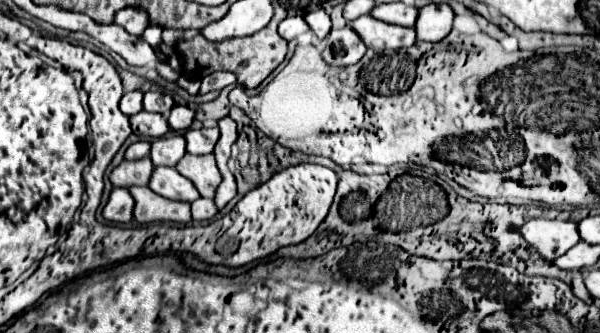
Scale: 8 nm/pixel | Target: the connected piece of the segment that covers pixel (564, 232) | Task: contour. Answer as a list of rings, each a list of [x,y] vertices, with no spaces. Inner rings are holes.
[[[532,218],[520,228],[520,236],[532,244],[538,254],[546,260],[554,260],[554,256],[562,256],[562,252],[570,250],[580,242],[578,226],[572,220],[546,220]]]

